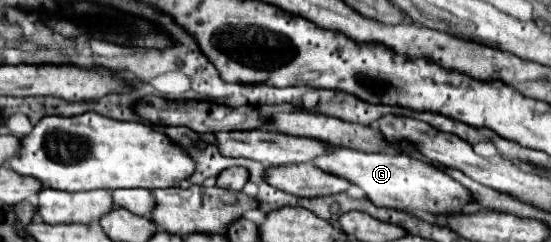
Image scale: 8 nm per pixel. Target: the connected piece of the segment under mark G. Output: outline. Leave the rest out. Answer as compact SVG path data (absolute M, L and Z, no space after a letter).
M327 146L327 152L323 156L317 156L313 164L323 172L335 174L359 186L373 204L385 208L395 208L395 210L417 208L429 214L441 214L441 212L447 214L447 212L459 212L467 202L471 202L469 190L463 188L459 182L455 182L451 176L447 176L441 168L433 166L423 158L411 158L407 154L359 152L353 148Z

